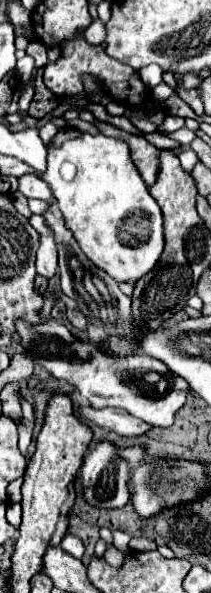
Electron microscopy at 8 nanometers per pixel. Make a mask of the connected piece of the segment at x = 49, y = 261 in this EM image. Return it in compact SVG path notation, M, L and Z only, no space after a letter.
M33 214L29 218L29 224L37 228L37 232L41 234L41 246L37 250L37 272L45 278L53 278L57 272L57 248L55 248L53 232L49 232L49 228L45 226L43 216Z

